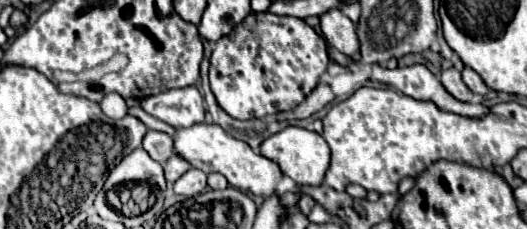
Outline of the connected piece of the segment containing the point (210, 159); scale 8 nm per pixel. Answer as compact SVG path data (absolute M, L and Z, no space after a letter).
M198 123L186 129L178 129L174 137L174 149L178 155L182 155L192 167L204 171L204 173L222 173L228 183L240 191L248 191L258 197L270 197L276 193L278 183L282 181L284 173L280 171L278 163L254 153L248 143L242 143L240 139L234 139L218 125Z

